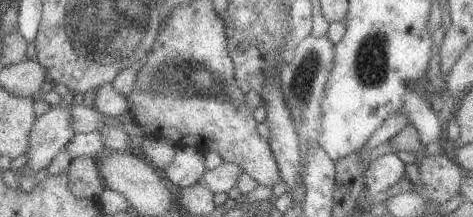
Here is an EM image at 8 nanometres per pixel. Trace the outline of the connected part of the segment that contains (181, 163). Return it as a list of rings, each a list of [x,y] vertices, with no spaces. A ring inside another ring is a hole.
[[[191,145],[176,147],[171,162],[163,171],[164,177],[175,189],[191,186],[199,181],[205,172],[204,155]]]

